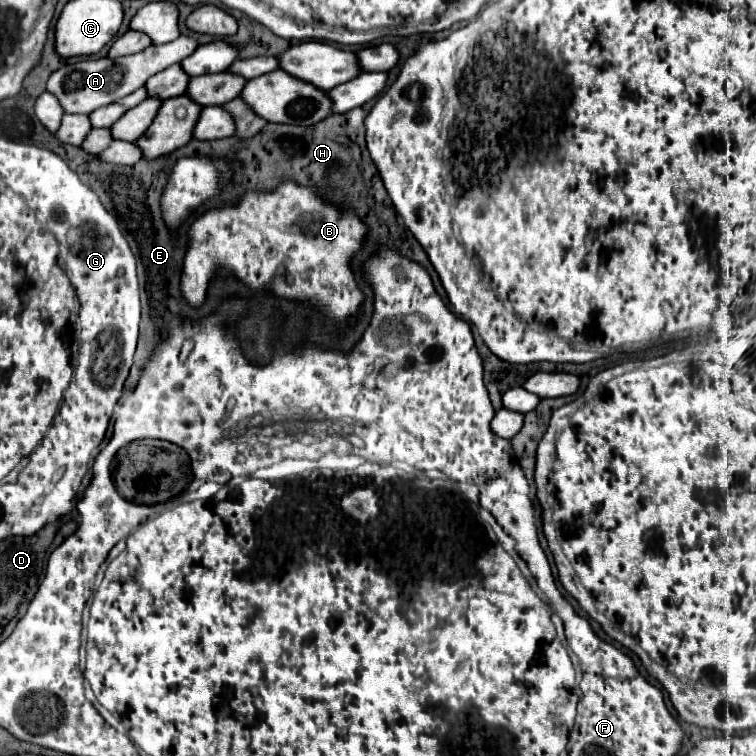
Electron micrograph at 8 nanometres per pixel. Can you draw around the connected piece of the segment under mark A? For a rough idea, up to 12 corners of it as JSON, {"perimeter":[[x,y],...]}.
{"perimeter":[[189,36],[47,80],[65,114],[89,114],[193,54]]}

